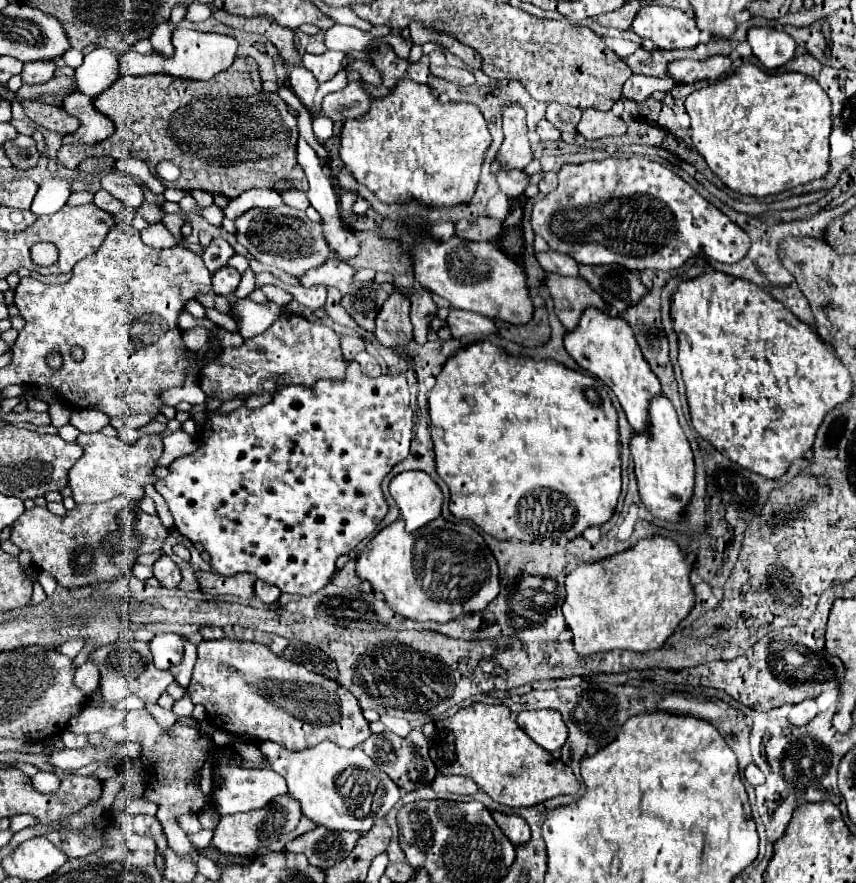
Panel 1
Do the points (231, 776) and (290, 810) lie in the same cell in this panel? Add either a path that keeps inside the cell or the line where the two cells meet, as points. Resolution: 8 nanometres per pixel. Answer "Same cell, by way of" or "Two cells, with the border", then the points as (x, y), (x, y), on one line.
Two cells, with the border (222, 816), (261, 809), (276, 797), (285, 795), (287, 792)

